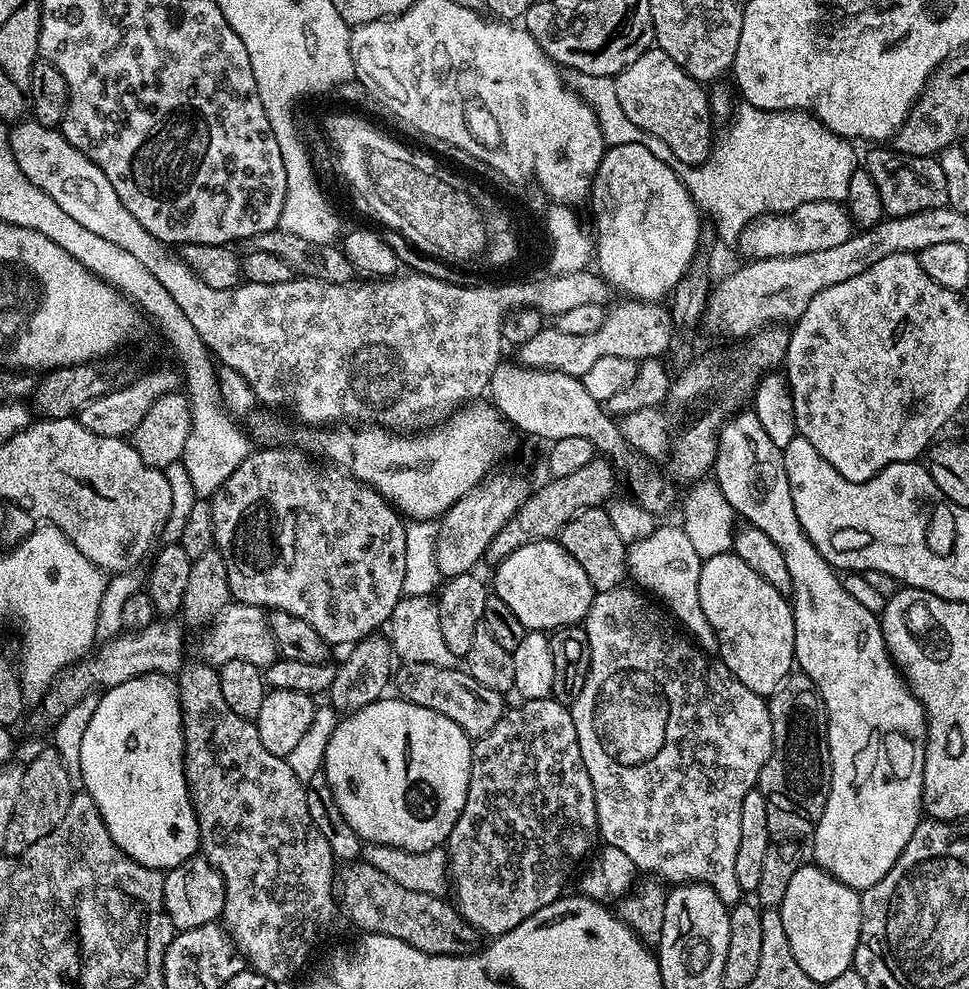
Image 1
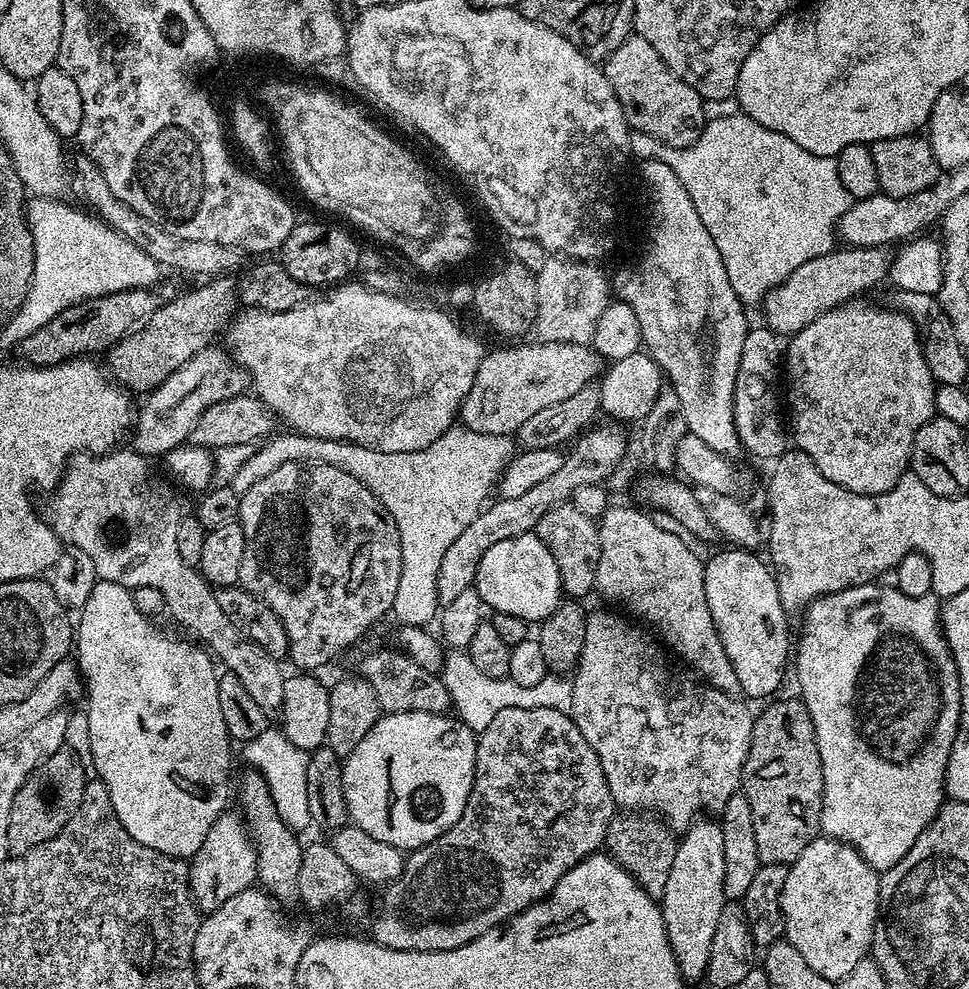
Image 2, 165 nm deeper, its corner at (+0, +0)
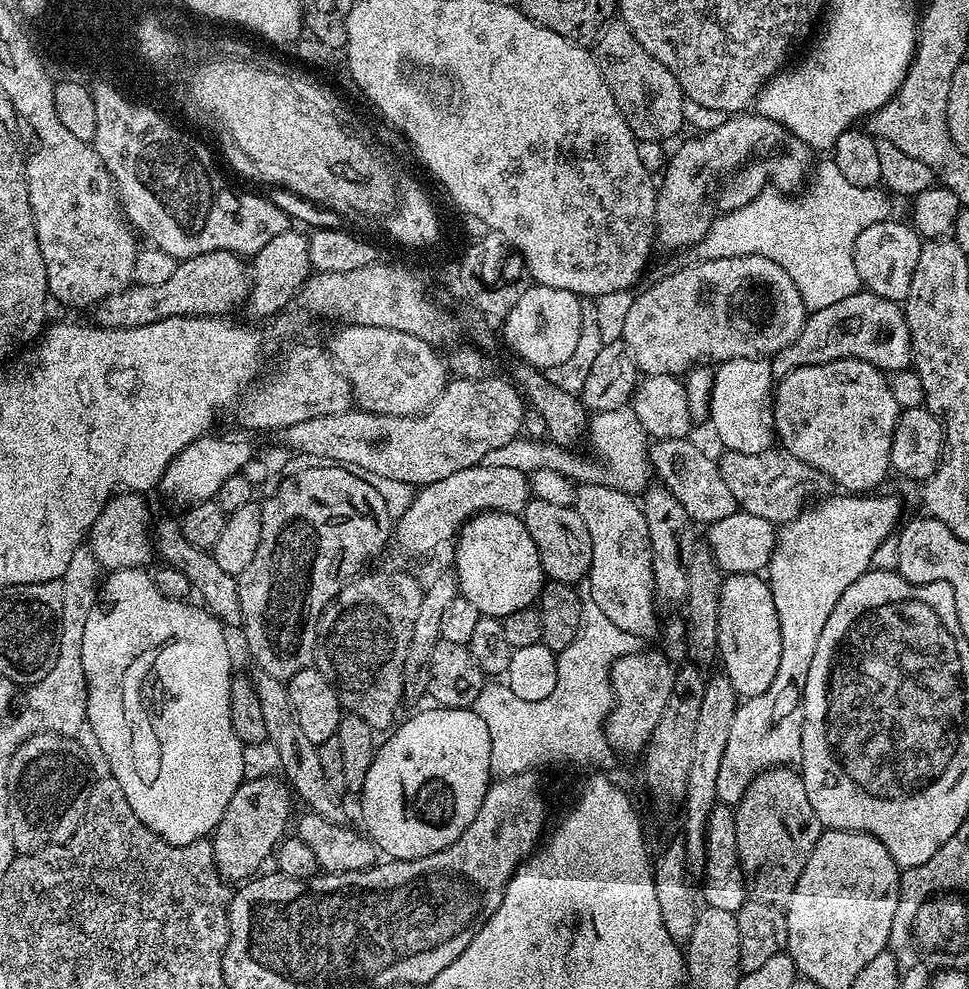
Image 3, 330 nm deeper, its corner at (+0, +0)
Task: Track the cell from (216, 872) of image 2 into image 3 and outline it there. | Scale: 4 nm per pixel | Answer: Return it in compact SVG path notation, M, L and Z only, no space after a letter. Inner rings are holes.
M275 775L245 779L240 783L238 790L234 790L234 798L230 798L216 831L210 836L216 868L225 880L247 881L263 869L260 867L267 860L269 863L270 857L289 831L293 819L292 804L294 805L292 789Z

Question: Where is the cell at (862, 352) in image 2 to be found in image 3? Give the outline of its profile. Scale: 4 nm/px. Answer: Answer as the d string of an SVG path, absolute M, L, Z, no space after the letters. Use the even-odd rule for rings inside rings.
M854 357L792 369L775 385L772 405L779 447L808 463L821 477L829 476L840 487L837 489L848 494L871 493L890 476L894 426L901 411L889 377L870 362Z

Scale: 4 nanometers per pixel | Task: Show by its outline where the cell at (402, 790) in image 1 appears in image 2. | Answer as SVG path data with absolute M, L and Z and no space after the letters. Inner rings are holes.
M389 712L381 715L380 721L370 730L370 734L366 734L366 738L362 738L362 742L358 742L358 746L354 746L354 750L349 756L343 757L342 760L344 765L342 782L344 783L346 806L351 823L355 827L366 830L366 834L370 834L370 838L378 838L378 842L386 842L395 848L401 850L425 848L430 842L439 838L443 832L450 830L450 826L454 826L454 822L458 822L458 818L462 818L462 810L470 798L472 780L476 777L477 739L477 733L473 732L471 728L467 728L463 720L453 718L448 714L438 712Z

